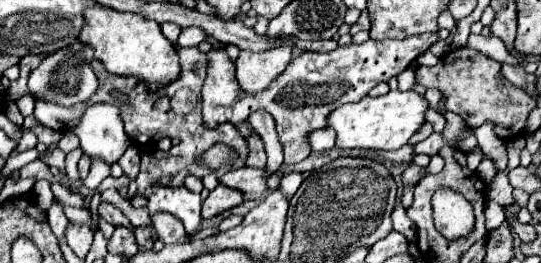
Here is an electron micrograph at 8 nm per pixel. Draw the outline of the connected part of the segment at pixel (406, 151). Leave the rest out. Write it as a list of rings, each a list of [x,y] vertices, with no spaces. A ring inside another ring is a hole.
[[[403,145],[401,149],[391,151],[391,153],[379,151],[379,155],[389,159],[389,161],[393,161],[393,163],[411,163],[411,159],[413,159],[413,145]]]

